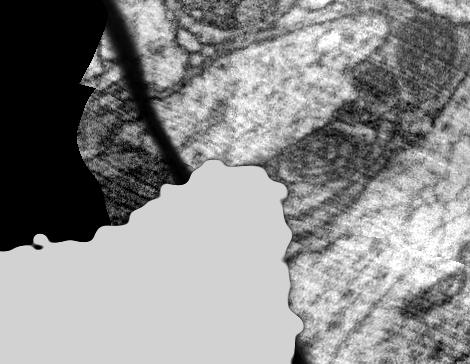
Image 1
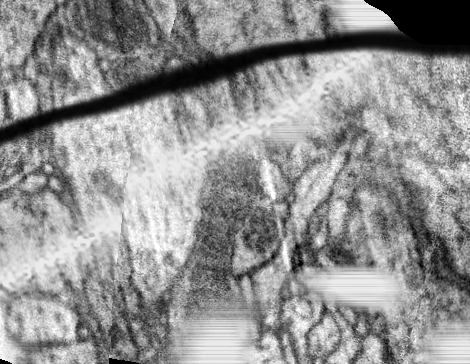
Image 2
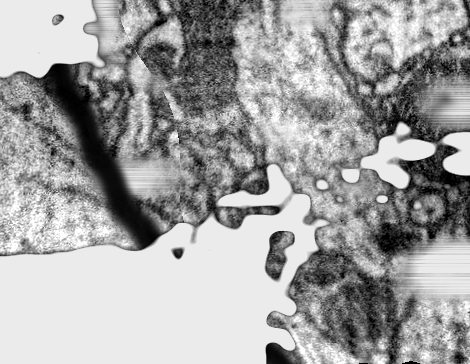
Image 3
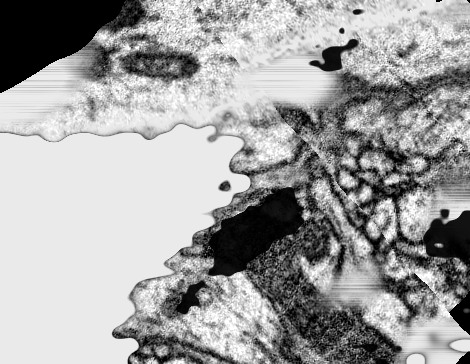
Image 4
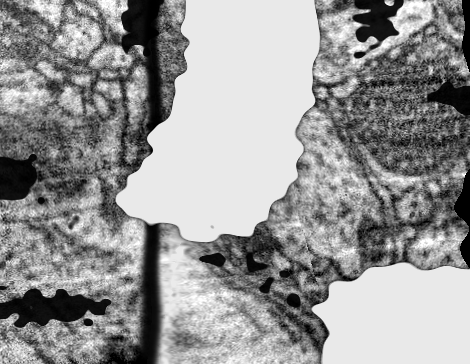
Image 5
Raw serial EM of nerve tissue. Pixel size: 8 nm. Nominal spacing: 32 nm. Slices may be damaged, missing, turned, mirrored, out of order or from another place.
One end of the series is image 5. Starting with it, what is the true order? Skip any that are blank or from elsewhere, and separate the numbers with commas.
5, 4, 3, 2, 1

